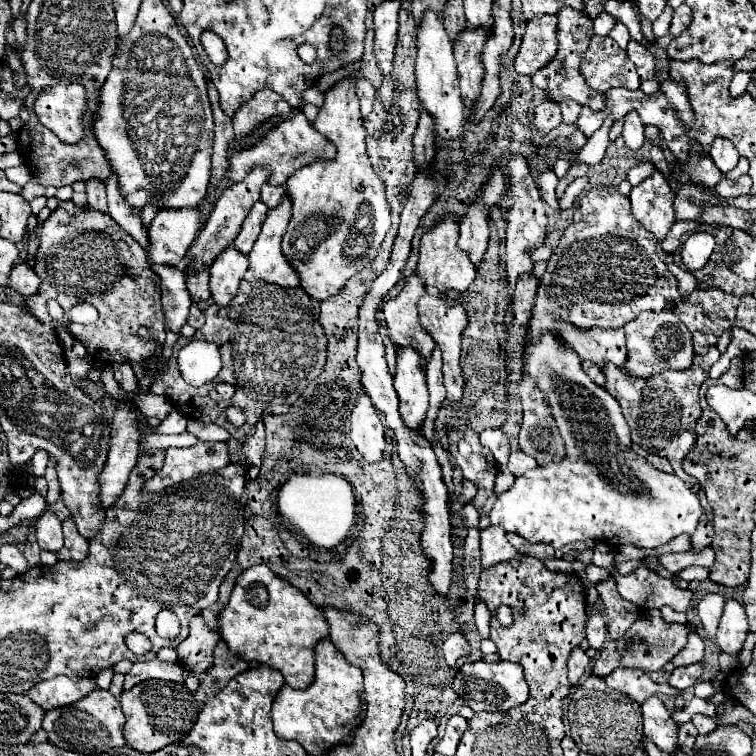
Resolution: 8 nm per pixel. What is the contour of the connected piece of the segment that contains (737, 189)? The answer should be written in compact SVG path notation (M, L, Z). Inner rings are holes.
M743 174L739 180L723 178L723 180L715 186L715 192L717 192L721 198L735 198L735 196L749 194L749 188L751 188L751 178L749 178L747 174Z

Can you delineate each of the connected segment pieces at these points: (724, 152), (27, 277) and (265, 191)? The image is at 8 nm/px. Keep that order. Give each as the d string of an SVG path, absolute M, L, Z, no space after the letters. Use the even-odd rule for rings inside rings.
M721 136L715 138L715 142L711 144L711 152L709 152L709 154L711 154L715 166L717 166L723 174L727 174L729 170L733 170L735 164L737 164L737 160L739 160L737 148L731 144L731 140L723 140Z
M25 262L15 264L10 272L9 285L20 292L20 295L34 295L39 290L39 284L41 284L41 280L35 276L35 272Z
M265 184L261 188L261 202L265 202L269 208L277 206L281 196L285 194L285 188L283 186L271 186L271 184Z

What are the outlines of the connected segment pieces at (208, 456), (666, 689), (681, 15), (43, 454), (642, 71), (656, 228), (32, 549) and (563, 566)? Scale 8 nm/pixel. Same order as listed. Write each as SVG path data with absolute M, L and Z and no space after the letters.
M197 442L191 448L169 448L165 450L163 468L143 484L141 492L155 494L183 480L191 480L197 474L219 472L231 462L229 456L227 442Z
M617 668L615 672L611 672L609 676L605 676L605 682L609 688L619 690L623 694L627 694L629 698L637 700L639 704L643 704L649 696L653 694L673 694L677 696L679 692L675 688L671 688L669 684L657 684L649 678L649 674L641 672L641 670L627 670L627 668Z
M681 4L675 14L673 14L673 20L671 20L671 34L673 36L679 36L687 26L691 24L691 8L687 4Z
M38 450L31 458L31 467L35 477L42 477L45 474L49 455L45 450Z
M629 40L627 56L637 66L637 72L641 76L641 80L649 80L649 78L655 76L655 58L643 44L639 44L635 40Z
M655 170L647 180L631 190L631 212L639 224L643 224L657 240L665 240L669 228L675 224L675 194L669 180Z
M25 542L25 550L23 550L23 556L27 558L27 562L31 566L39 566L39 554L41 554L41 548L37 542Z
M551 558L551 560L543 560L543 564L545 564L545 568L555 570L555 572L565 572L565 574L573 572L571 562L569 562L569 560L563 560L563 558Z

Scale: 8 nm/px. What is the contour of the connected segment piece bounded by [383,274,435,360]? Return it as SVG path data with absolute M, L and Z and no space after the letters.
M413 274L397 298L389 300L383 306L385 322L387 322L387 334L395 346L411 346L417 348L425 360L429 360L431 350L435 348L435 342L431 340L429 332L421 326L419 314L417 314L417 300L425 292L423 278Z

